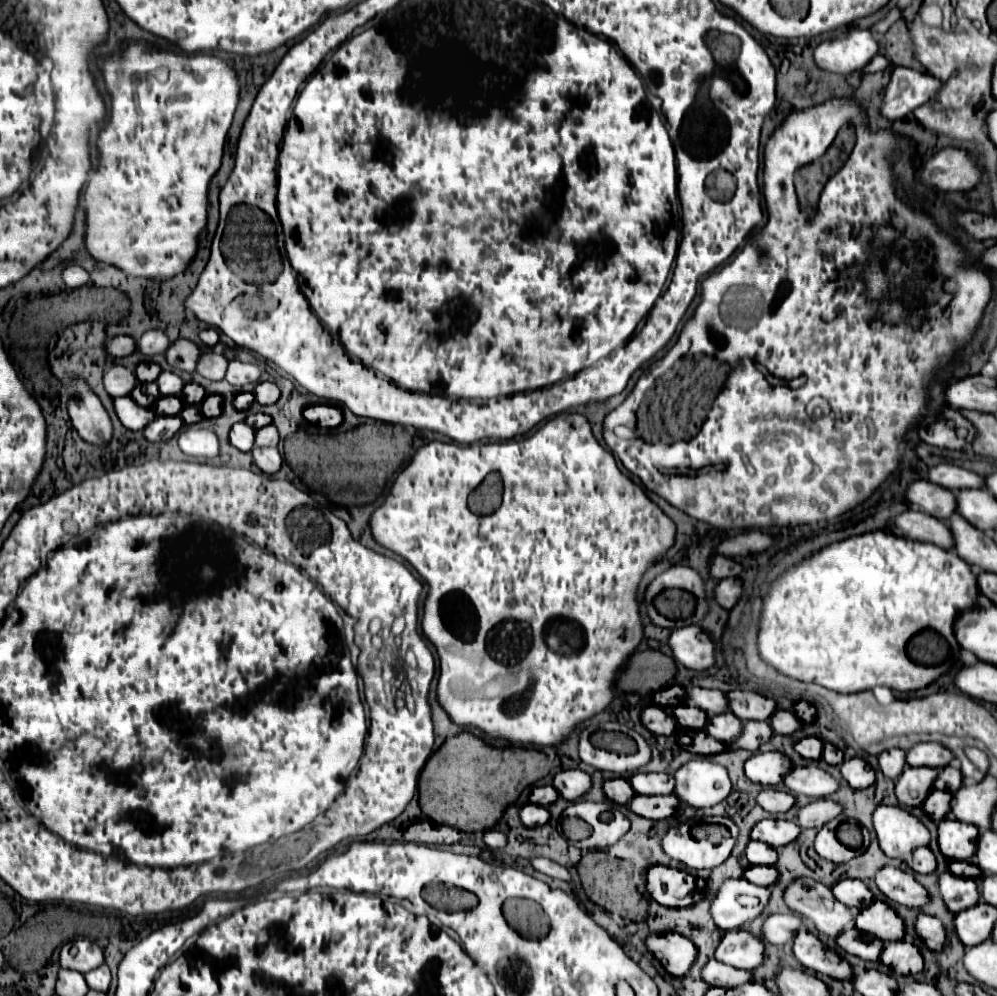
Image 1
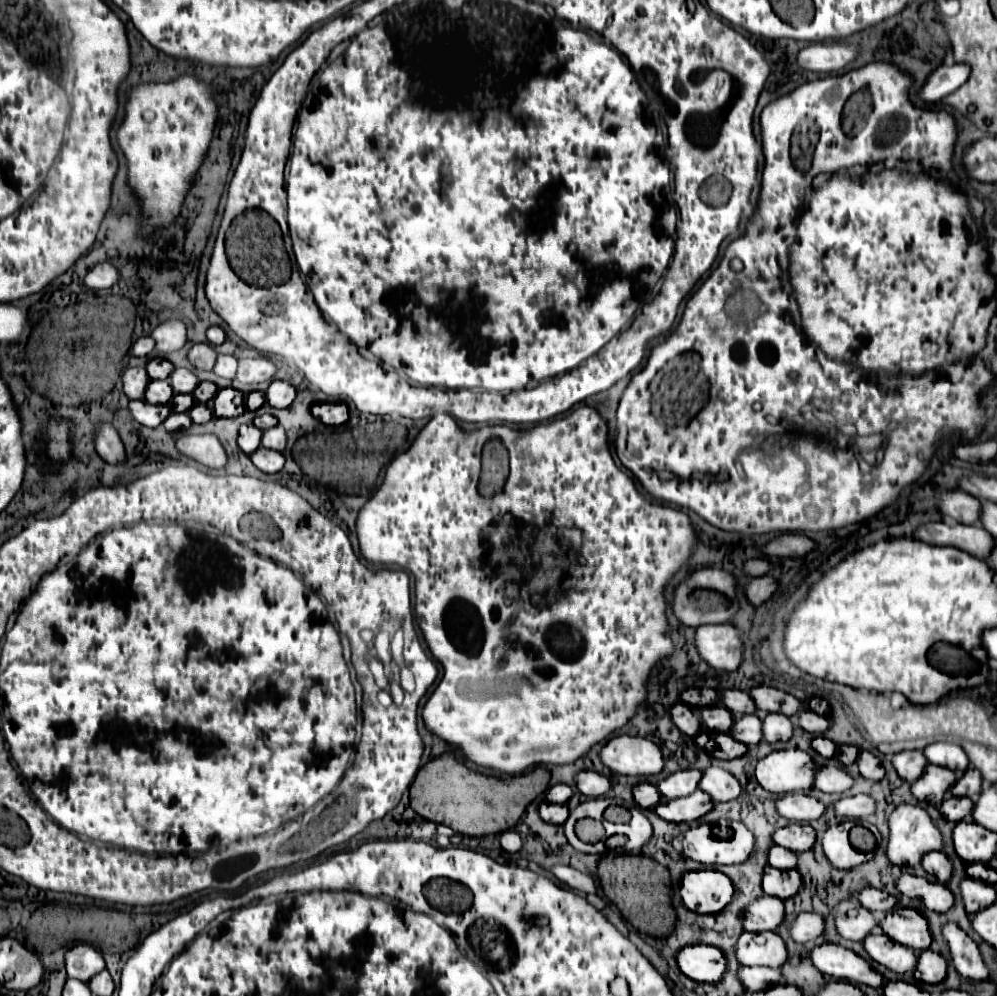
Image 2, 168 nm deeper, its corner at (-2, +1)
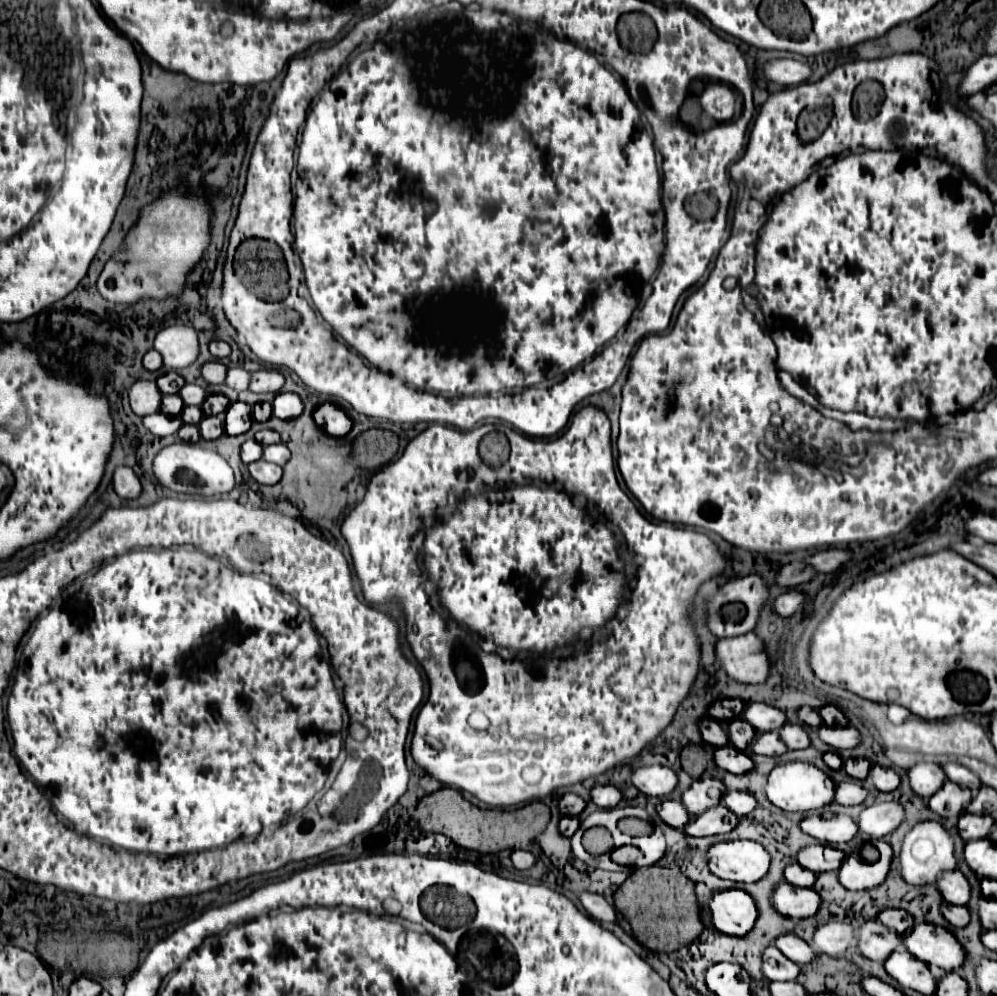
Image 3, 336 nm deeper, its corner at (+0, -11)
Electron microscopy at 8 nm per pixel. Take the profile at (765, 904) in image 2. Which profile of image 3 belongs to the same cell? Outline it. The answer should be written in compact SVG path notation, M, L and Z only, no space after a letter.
M793 933L781 935L775 941L775 947L781 949L781 953L785 953L785 957L789 957L791 961L795 961L797 965L801 965L801 963L813 963L813 959L817 959L817 951L807 941L799 939Z

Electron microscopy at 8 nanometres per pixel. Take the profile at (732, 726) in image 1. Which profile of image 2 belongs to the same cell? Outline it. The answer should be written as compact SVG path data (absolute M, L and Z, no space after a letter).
M755 713L735 717L729 733L735 741L741 741L741 743L753 747L761 741L761 717L755 715Z

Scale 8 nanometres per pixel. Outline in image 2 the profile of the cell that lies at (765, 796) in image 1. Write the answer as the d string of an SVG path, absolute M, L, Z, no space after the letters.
M785 793L775 803L781 817L789 821L813 821L823 815L825 805L805 793Z

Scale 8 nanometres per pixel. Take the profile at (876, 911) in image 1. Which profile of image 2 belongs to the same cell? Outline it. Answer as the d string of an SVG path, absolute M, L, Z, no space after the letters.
M905 907L891 909L887 911L879 927L889 939L905 947L911 947L915 951L923 951L931 945L931 933L927 927L927 919L917 909L905 909Z

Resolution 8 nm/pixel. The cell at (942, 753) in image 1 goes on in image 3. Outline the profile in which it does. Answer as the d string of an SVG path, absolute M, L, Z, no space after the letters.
M945 763L943 765L943 771L947 775L949 781L953 783L959 783L961 787L967 787L967 789L973 789L973 795L981 789L981 779L977 779L977 775L973 775L973 771L969 771L967 767L961 767L959 763Z

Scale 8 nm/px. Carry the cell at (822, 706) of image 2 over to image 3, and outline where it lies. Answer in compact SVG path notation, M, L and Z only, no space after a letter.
M825 705L825 707L819 709L819 713L821 713L827 727L847 727L849 725L847 715L835 705Z

